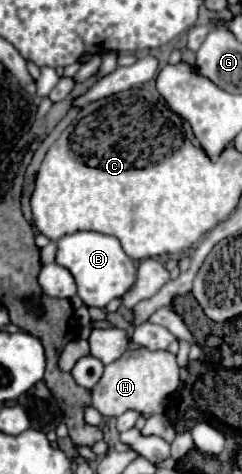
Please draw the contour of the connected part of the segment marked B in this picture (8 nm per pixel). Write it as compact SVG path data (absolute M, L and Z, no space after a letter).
M76 232L62 236L58 240L56 262L70 270L78 286L78 296L86 306L104 308L110 300L122 298L136 282L136 264L130 256L126 256L126 252L114 236L98 232Z

